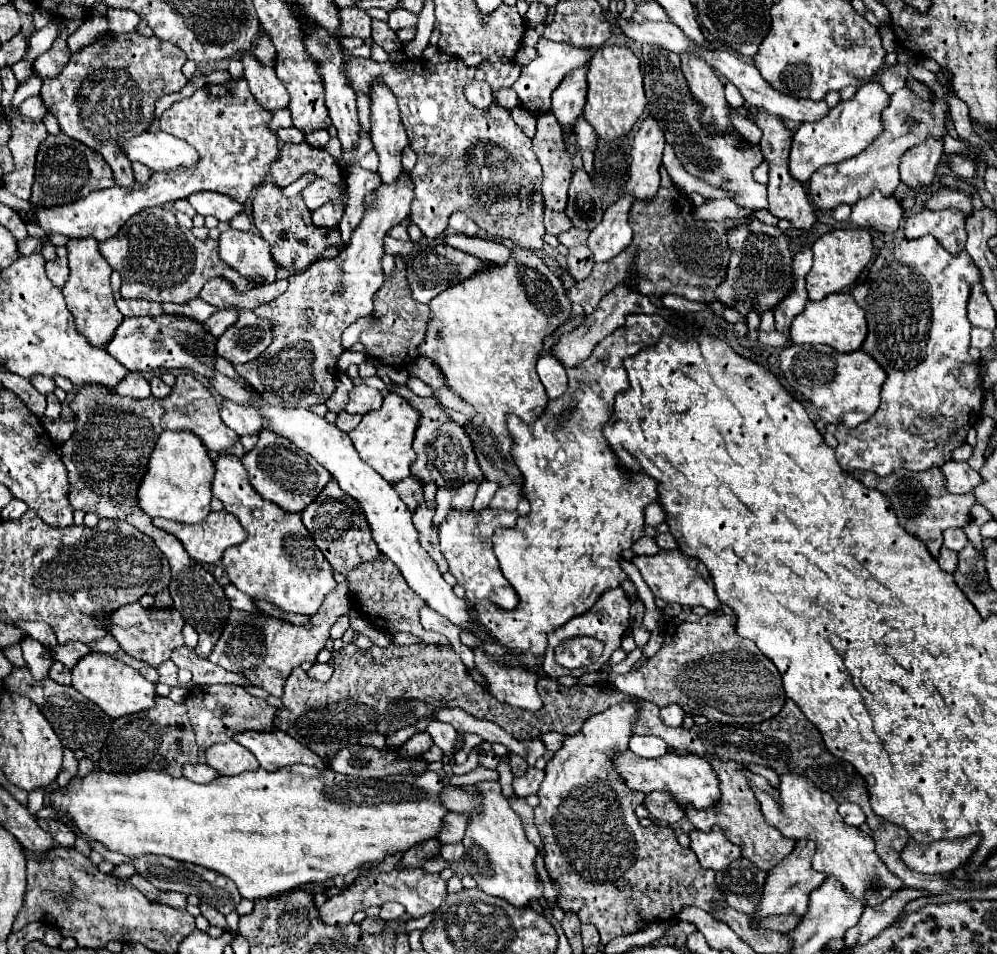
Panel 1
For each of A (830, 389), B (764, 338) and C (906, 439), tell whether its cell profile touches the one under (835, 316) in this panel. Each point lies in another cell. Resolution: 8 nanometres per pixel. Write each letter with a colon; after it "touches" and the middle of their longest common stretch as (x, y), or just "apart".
A: touches (830, 346)
B: touches (789, 338)
C: touches (865, 315)

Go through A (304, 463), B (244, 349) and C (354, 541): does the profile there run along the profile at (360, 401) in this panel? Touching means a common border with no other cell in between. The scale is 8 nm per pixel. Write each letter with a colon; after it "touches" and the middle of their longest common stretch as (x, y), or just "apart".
A: apart
B: apart
C: apart

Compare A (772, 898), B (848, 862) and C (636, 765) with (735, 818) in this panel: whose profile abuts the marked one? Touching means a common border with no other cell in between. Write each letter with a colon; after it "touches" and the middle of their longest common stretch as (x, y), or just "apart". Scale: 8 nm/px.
A: touches (785, 857)
B: touches (767, 821)
C: touches (719, 789)

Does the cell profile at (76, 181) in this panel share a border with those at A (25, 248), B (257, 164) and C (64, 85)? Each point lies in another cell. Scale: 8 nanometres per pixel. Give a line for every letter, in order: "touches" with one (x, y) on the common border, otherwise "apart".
A: apart
B: touches (74, 200)
C: touches (94, 151)

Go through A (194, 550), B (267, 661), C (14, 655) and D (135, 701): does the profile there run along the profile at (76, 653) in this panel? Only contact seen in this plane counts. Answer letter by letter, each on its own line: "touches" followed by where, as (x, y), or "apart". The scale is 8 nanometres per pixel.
A: apart
B: apart
C: apart
D: touches (79, 659)

